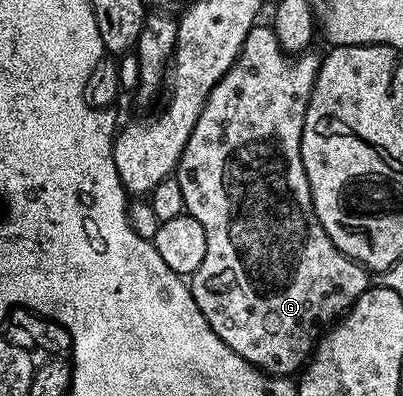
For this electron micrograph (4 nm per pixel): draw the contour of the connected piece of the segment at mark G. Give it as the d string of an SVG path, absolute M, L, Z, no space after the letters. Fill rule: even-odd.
M256 23L249 31L229 71L225 71L225 75L208 94L203 110L197 115L197 121L193 123L189 141L185 143L185 149L181 151L179 165L173 174L177 183L181 183L181 195L185 195L186 212L193 219L197 219L201 227L205 227L205 259L201 259L201 267L197 267L197 271L189 277L191 294L197 307L201 307L201 315L205 315L209 327L213 327L213 331L217 331L219 338L233 351L237 351L241 359L245 359L250 365L256 365L258 369L264 369L267 373L276 375L298 374L307 365L328 326L336 319L342 318L358 297L369 288L368 270L352 257L346 257L335 246L333 239L325 235L325 227L321 227L313 207L309 179L305 175L305 163L301 163L301 135L305 123L305 111L309 107L320 60L320 54L317 55L314 51L298 55L284 53L281 43L277 43L277 35L270 24Z

